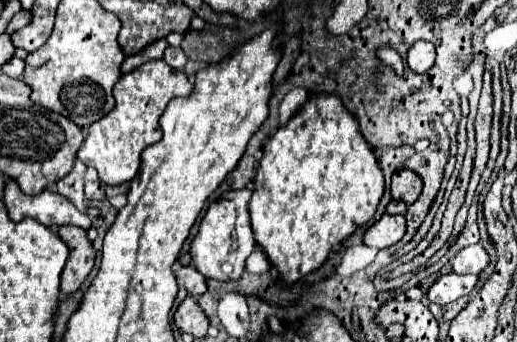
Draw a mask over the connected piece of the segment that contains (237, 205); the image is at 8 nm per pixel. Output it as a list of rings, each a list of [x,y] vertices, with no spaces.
[[[230,190],[218,202],[212,202],[206,216],[200,222],[198,234],[192,240],[190,256],[194,268],[214,280],[238,280],[244,274],[244,262],[254,250],[254,236],[250,234],[250,218],[246,204],[250,202],[252,190]]]

